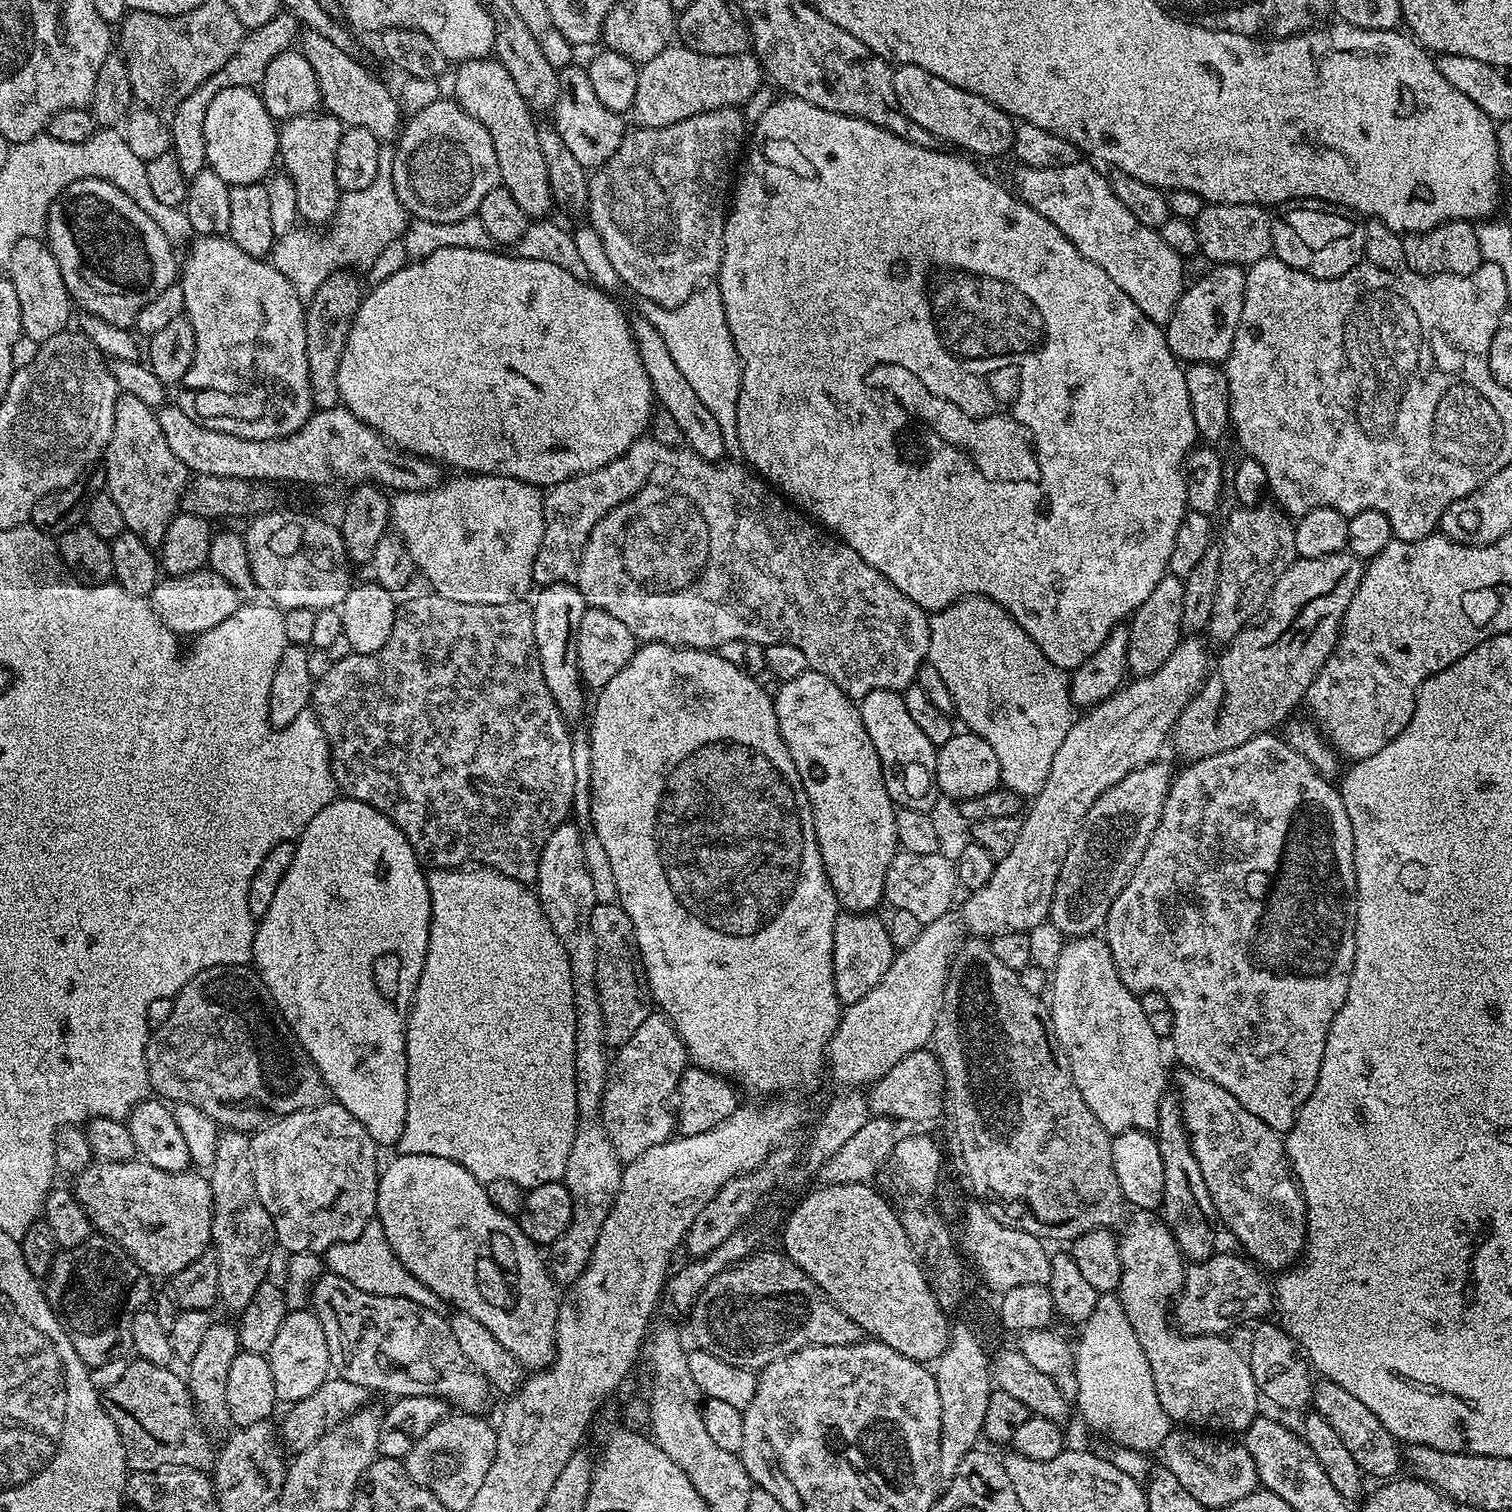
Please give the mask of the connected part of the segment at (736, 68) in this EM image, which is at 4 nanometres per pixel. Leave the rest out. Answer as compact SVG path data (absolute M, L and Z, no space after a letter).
M669 46L662 50L650 62L639 65L638 90L634 93L634 102L630 109L633 125L636 128L661 128L674 122L682 122L686 118L694 118L694 114L702 114L719 108L735 108L744 103L760 88L760 80L765 79L764 69L760 67L755 55L743 56L711 56L698 54L683 46Z

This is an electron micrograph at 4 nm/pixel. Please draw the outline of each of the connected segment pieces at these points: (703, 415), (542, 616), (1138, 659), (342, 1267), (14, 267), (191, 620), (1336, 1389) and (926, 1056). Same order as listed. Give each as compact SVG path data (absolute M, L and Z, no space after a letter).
M647 318L639 319L631 321L632 337L636 343L638 358L642 358L646 378L650 378L655 403L674 418L675 424L682 430L684 444L690 451L704 460L723 461L726 456L726 442L722 442L722 429L717 420L710 415L710 410L706 410L706 405L698 398L698 394L694 394L686 378L682 378L678 366L674 366L674 358L670 358L670 350L666 350L666 342L662 342L662 336L654 330L652 323Z
M546 584L535 593L536 600L531 601L532 617L534 618L534 638L540 651L540 665L542 674L546 678L546 686L558 706L558 710L564 715L565 721L573 722L584 712L584 692L586 685L580 679L578 670L578 654L576 653L576 631L578 622L582 618L586 607L582 594L574 586L569 584Z
M1166 574L1158 586L1154 586L1154 591L1150 593L1150 598L1138 606L1138 610L1132 613L1128 629L1128 671L1133 677L1148 676L1174 650L1182 643L1182 596L1184 581L1179 576Z
M375 1218L368 1223L366 1230L362 1230L362 1234L358 1234L358 1238L354 1238L354 1242L342 1242L330 1246L326 1259L328 1259L327 1271L346 1278L346 1282L354 1282L358 1290L366 1290L379 1296L410 1298L410 1302L418 1302L418 1306L426 1306L426 1310L434 1310L442 1317L449 1315L448 1301L438 1298L438 1294L434 1294L430 1286L418 1282L418 1278L414 1278L414 1274L410 1274L410 1270L402 1266L394 1250L390 1250L390 1242L386 1242L386 1234L380 1221Z
M23 236L10 254L6 272L14 290L18 290L18 306L22 310L22 326L24 327L23 335L34 338L37 342L43 342L69 327L68 315L74 312L74 304L62 282L58 262L43 239Z
M211 570L191 572L185 576L165 575L157 579L150 599L160 621L181 638L195 638L206 630L214 630L214 626L226 622L230 614L242 607L241 593L221 574Z
M1321 1379L1315 1385L1311 1403L1314 1405L1314 1411L1322 1418L1326 1418L1326 1422L1330 1422L1338 1438L1342 1438L1346 1450L1350 1450L1354 1462L1358 1462L1365 1477L1377 1476L1380 1482L1384 1482L1399 1473L1396 1471L1399 1470L1400 1464L1402 1468L1401 1445L1392 1437L1390 1430L1386 1430L1386 1426L1382 1426L1382 1422L1374 1418L1371 1410L1362 1402L1358 1402L1358 1398L1354 1398L1354 1394L1342 1390L1342 1386L1338 1386L1332 1380Z
M932 1050L906 1054L902 1062L890 1066L890 1070L867 1089L866 1095L869 1113L877 1117L889 1117L896 1122L909 1120L912 1124L936 1120L946 1108L946 1081L940 1060Z

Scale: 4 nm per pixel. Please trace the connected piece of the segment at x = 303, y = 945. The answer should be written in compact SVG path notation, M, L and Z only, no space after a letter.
M337 798L329 802L304 827L295 841L296 853L294 862L290 862L290 870L286 870L286 878L274 893L270 901L270 910L259 917L256 933L254 934L254 950L252 964L258 973L260 981L266 986L270 998L276 1004L276 1009L288 1023L298 1041L306 1050L306 1054L316 1064L324 1084L328 1087L331 1099L341 1104L370 1134L370 1138L377 1146L384 1144L399 1145L400 1135L406 1122L406 1034L408 1028L408 1014L412 1007L412 998L416 995L416 987L422 974L422 966L426 962L428 949L428 931L432 907L430 906L430 890L428 877L422 867L420 859L414 854L410 842L402 834L400 827L388 816L383 816L374 806L366 802L358 802L347 798Z

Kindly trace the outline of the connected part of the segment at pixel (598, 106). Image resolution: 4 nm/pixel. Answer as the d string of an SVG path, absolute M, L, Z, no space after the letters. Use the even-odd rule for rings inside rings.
M573 62L558 72L558 98L556 105L550 109L556 115L554 127L556 133L566 142L566 150L578 158L585 170L602 167L615 154L620 143L624 141L626 127L625 117L614 110L606 110L602 102L598 102L598 94L594 94L594 86L590 86L587 67Z

